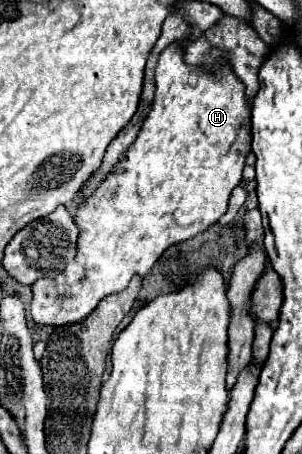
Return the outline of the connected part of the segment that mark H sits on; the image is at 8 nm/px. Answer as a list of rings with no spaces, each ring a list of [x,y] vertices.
[[[170,45],[160,53],[152,111],[144,119],[136,143],[128,147],[128,153],[124,153],[98,189],[72,211],[78,227],[76,257],[60,275],[42,277],[32,285],[30,315],[38,325],[64,327],[84,321],[104,297],[124,291],[134,275],[148,275],[168,247],[206,231],[226,213],[230,193],[242,181],[250,145],[250,109],[244,85],[228,67],[216,73],[199,70],[198,83],[194,85],[190,85],[190,73],[192,69],[184,63],[182,45]]]

